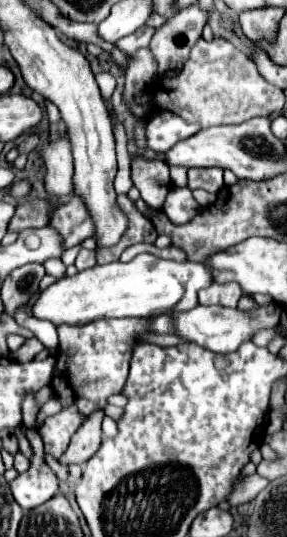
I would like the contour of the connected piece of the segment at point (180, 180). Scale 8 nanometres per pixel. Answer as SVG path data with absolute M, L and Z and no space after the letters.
M171 165L169 169L171 169L171 181L173 181L173 185L177 185L177 187L187 185L187 169L185 167Z

